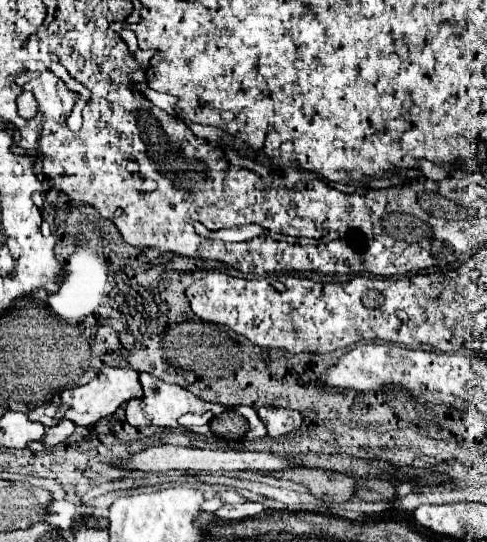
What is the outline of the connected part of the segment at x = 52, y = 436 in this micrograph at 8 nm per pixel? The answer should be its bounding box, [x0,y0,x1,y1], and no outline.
[42,420,76,446]

